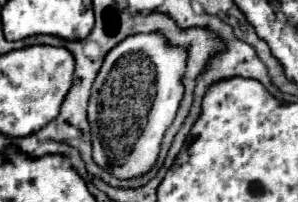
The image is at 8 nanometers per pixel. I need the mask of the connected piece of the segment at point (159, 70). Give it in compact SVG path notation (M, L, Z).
M160 33L126 37L102 63L92 87L88 121L92 127L94 161L120 179L138 177L156 163L164 131L174 121L182 99L186 51L166 45Z

